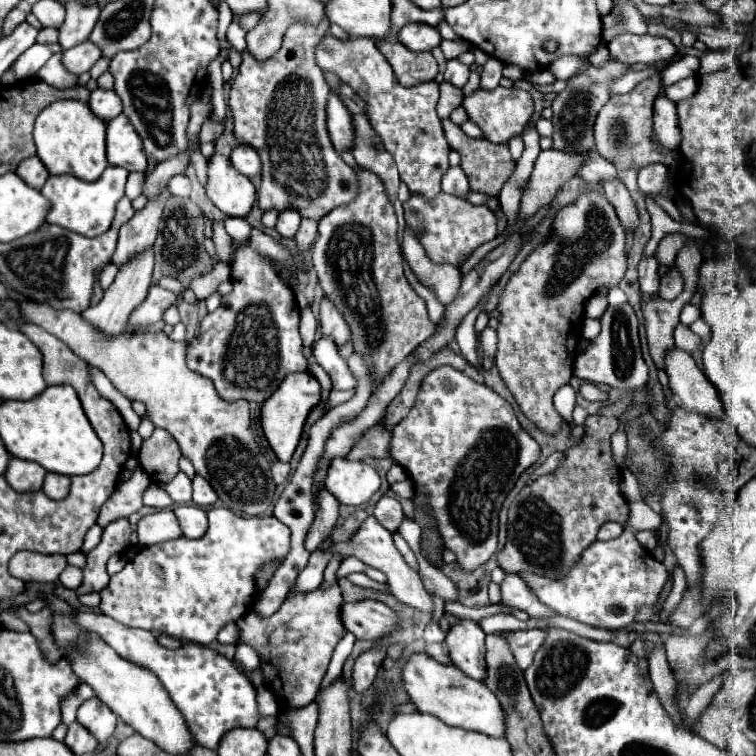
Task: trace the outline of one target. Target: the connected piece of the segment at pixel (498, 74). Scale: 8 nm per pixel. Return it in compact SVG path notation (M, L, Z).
M494 57L488 59L488 63L482 69L482 79L480 79L480 87L484 89L496 89L498 83L502 79L502 63Z

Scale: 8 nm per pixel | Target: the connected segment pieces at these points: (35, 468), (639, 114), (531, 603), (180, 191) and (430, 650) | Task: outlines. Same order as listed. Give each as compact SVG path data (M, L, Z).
M12 459L4 477L16 491L40 491L46 471L38 463Z
M654 73L654 77L640 81L630 93L612 95L608 103L600 109L594 123L596 151L600 153L600 157L610 161L618 171L626 171L626 169L640 171L642 167L652 163L662 163L666 167L676 165L678 153L658 147L652 139L652 103L654 103L654 95L660 89L662 89L662 77L660 73Z
M506 575L502 585L502 603L508 607L518 607L522 611L526 611L530 617L534 619L550 619L554 615L558 615L554 609L550 609L548 605L544 605L534 591L528 587L528 583L518 575Z
M176 175L168 183L170 193L176 197L190 197L190 179L186 175Z
M432 643L432 645L426 645L424 651L426 651L426 655L430 655L432 659L436 659L438 663L442 663L442 665L452 665L452 659L450 659L450 655L448 655L444 643Z

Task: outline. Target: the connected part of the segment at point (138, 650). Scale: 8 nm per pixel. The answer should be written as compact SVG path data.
M76 609L74 623L86 631L98 633L120 657L140 667L148 667L160 679L176 709L184 715L188 731L198 745L216 749L226 731L234 727L256 727L260 721L254 685L236 671L230 659L220 655L216 649L198 643L182 643L178 649L166 649L158 645L150 631L124 627L122 623L94 611Z

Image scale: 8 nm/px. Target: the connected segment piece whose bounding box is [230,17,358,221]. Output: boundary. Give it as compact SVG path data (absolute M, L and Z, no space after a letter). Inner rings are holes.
M322 17L322 21L318 25L310 25L310 23L292 23L284 35L284 43L280 47L280 51L266 59L266 61L256 61L248 51L244 51L242 55L242 65L238 69L238 75L236 79L232 81L232 89L230 89L230 109L232 109L232 115L234 115L234 135L238 141L242 143L248 143L252 145L260 159L262 159L262 185L260 185L260 191L258 191L258 207L264 211L270 211L270 209L278 209L278 211L284 211L284 209L296 209L300 213L302 219L322 219L324 215L328 215L332 209L340 207L340 205L348 205L356 199L358 195L358 177L354 173L354 169L350 169L334 151L332 143L330 143L330 137L326 135L326 99L328 99L328 93L330 93L330 87L324 79L324 73L322 69L314 63L314 43L318 43L318 39L322 39L322 35L328 33L328 17Z

